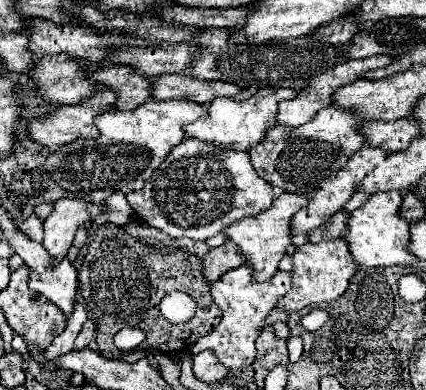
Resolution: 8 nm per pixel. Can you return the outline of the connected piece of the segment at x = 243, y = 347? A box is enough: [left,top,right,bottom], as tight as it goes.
[190,265,290,369]

